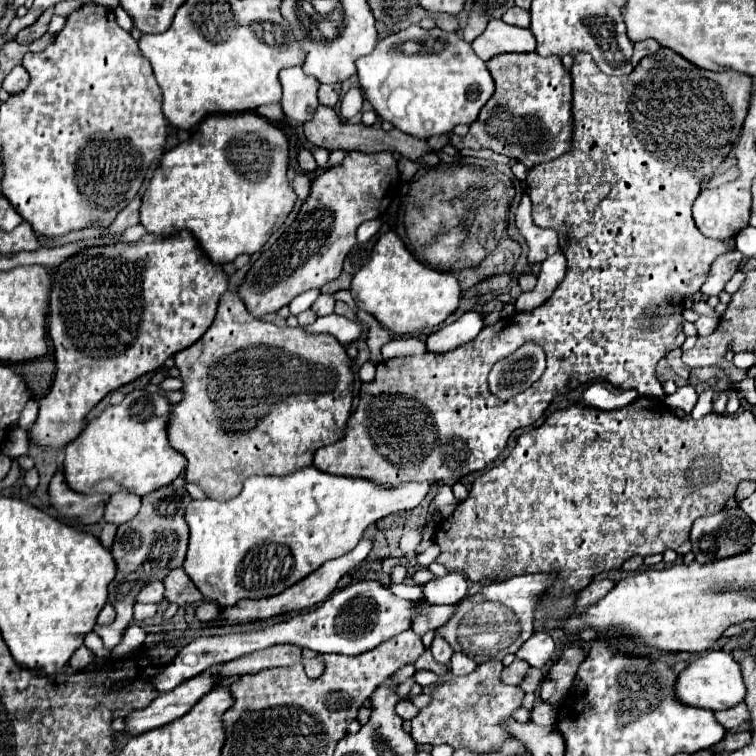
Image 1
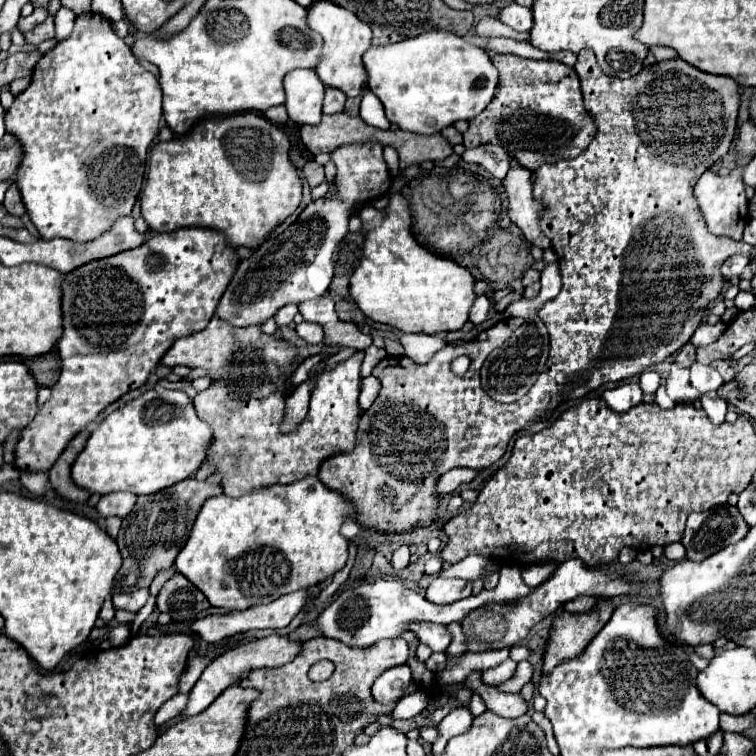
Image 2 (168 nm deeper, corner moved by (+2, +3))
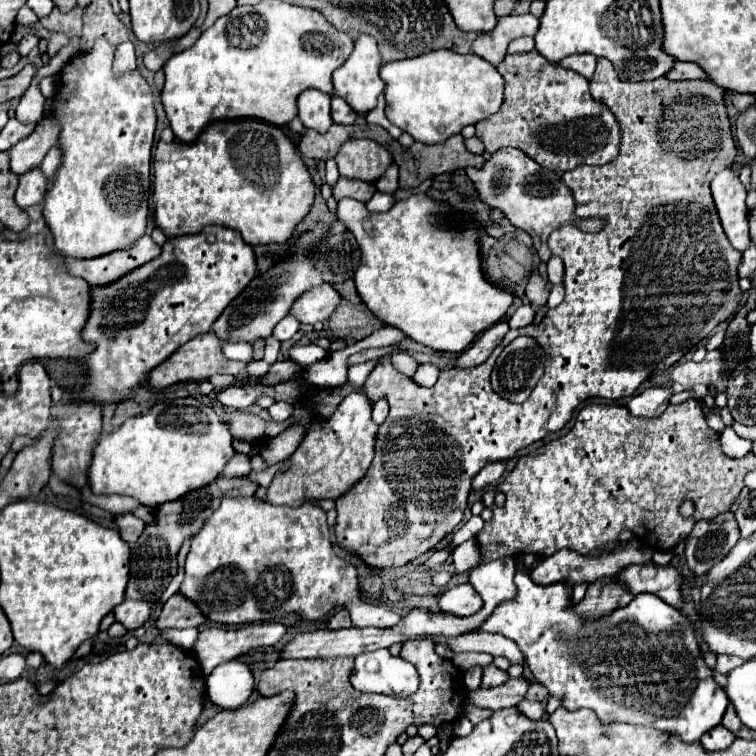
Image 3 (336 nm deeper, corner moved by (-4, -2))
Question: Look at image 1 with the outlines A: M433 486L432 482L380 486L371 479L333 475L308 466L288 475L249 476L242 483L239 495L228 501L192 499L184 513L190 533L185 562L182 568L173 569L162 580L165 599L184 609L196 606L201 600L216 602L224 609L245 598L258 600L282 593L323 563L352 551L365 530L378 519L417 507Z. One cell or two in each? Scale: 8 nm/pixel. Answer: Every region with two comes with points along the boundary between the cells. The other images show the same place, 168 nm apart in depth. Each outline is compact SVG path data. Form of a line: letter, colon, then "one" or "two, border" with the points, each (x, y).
A: two, border (181, 568), (193, 583), (204, 599)

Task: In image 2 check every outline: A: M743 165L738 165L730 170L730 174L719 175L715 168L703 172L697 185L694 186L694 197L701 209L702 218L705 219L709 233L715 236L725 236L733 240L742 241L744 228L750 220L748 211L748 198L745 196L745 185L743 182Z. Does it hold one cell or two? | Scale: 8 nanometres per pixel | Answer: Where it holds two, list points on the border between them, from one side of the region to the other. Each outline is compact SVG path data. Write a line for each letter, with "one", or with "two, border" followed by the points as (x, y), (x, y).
A: one

